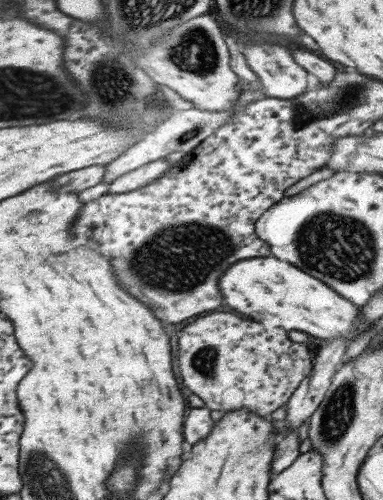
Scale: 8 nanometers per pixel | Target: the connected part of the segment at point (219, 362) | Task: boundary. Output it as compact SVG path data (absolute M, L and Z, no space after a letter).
M233 313L201 315L179 332L178 360L185 388L213 411L247 409L268 417L288 404L295 390L313 372L307 343L293 343L281 327L265 327Z

